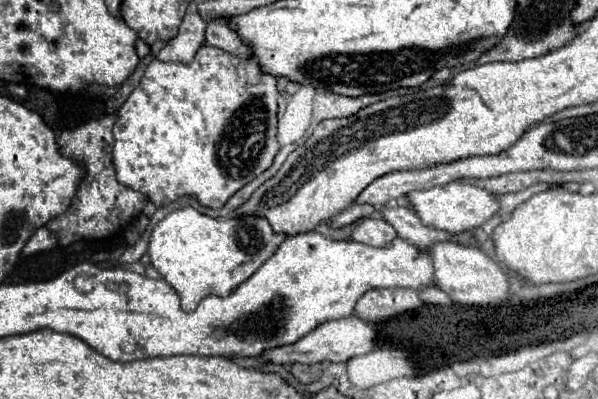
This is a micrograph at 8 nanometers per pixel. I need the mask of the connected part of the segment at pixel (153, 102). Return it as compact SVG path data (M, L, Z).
M202 46L190 64L160 62L160 60L154 58L146 66L146 72L144 72L140 84L134 88L134 92L128 96L128 100L118 110L118 120L114 124L116 144L114 144L114 150L112 150L112 160L114 160L118 182L132 188L132 190L144 192L156 206L166 206L168 202L174 202L176 198L188 194L188 196L198 198L204 206L222 208L226 204L226 200L236 190L240 190L242 186L252 182L256 176L260 176L266 168L272 166L272 162L276 158L276 154L280 150L280 144L276 140L276 112L278 112L276 100L278 100L278 96L280 96L280 92L276 88L276 78L274 76L264 76L264 74L260 74L260 68L256 68L256 64L252 64L252 60L244 60L242 56L228 54L228 52L224 52L220 48L214 48L214 46Z

